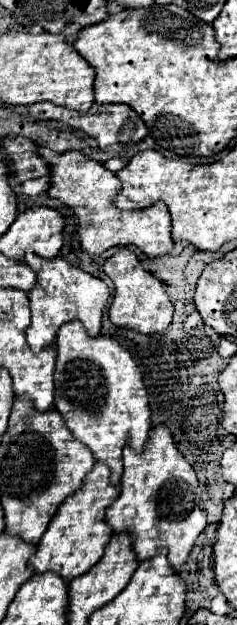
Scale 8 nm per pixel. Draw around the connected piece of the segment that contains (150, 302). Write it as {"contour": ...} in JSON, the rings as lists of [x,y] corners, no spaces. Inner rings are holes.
{"contour":[[[121,248],[117,254],[105,260],[103,270],[115,284],[115,296],[109,308],[109,320],[115,326],[125,326],[141,334],[155,334],[163,332],[171,324],[173,304],[165,292],[165,284],[157,280],[151,272],[141,268],[139,258],[135,256],[133,250]]]}

